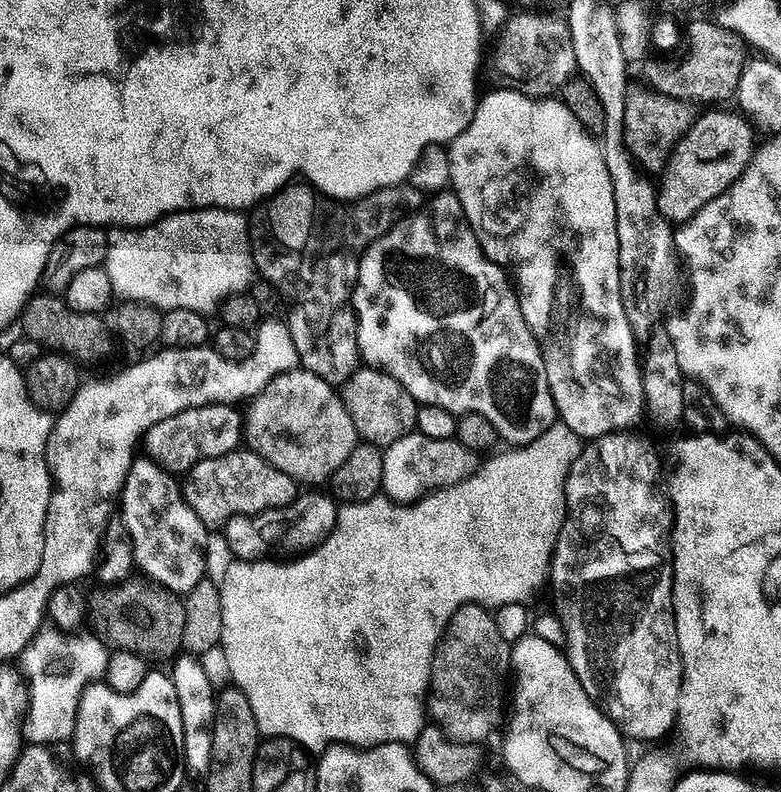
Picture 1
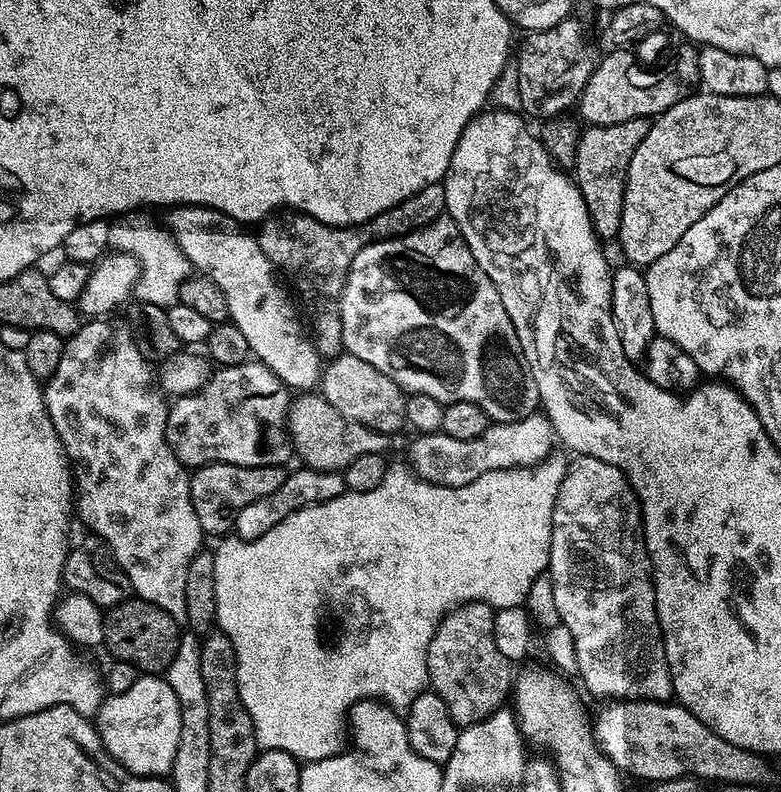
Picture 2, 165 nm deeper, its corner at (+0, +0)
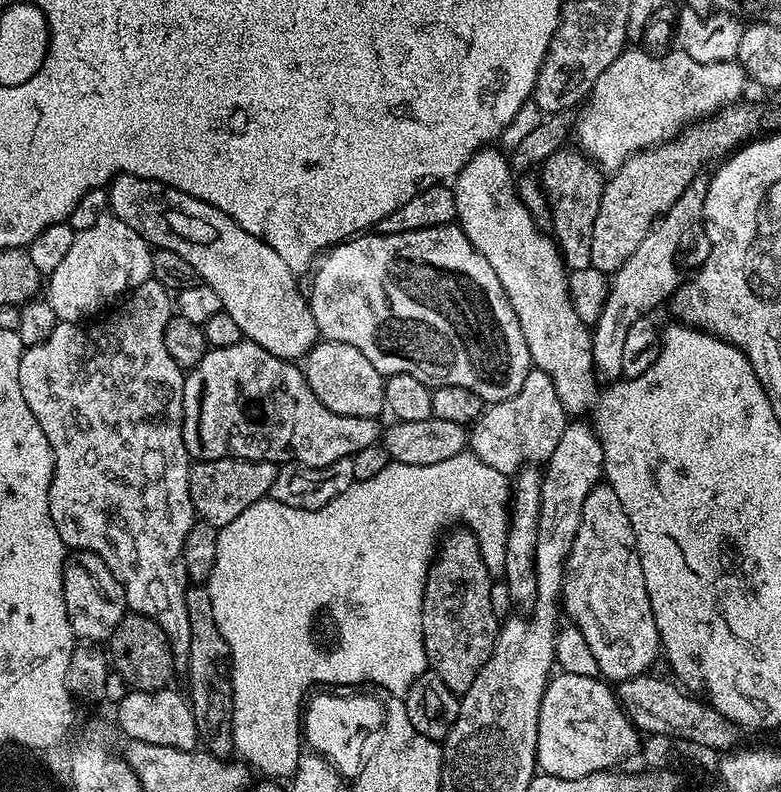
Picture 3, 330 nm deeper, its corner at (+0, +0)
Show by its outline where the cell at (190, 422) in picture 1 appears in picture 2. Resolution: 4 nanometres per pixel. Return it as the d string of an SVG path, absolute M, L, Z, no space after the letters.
M259 360L225 364L209 375L199 391L171 401L166 426L168 444L180 463L192 470L204 464L284 466L294 456L288 429L289 405L288 385Z

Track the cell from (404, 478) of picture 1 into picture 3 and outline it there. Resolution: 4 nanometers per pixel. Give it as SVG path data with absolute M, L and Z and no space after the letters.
M530 370L526 374L526 382L522 382L522 390L510 398L500 400L496 404L488 404L484 413L478 417L470 428L470 451L486 466L494 466L494 470L505 474L516 474L525 466L540 466L554 454L554 446L558 446L558 438L562 438L564 427L570 423L569 413L564 411L558 398L558 390L554 390L554 382L545 372Z

